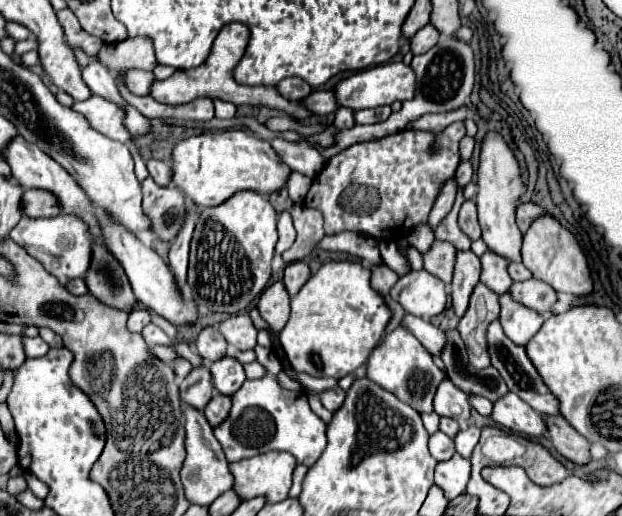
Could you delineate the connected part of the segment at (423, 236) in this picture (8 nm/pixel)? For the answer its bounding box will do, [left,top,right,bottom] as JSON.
[408,225,434,255]

